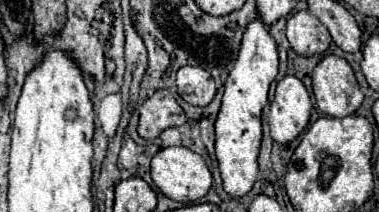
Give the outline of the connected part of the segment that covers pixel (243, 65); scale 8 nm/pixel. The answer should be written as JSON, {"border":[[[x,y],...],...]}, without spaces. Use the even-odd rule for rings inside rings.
{"border":[[[262,16],[248,22],[240,52],[232,72],[224,84],[224,98],[216,118],[216,158],[224,182],[224,190],[230,196],[244,196],[256,182],[258,174],[258,150],[262,140],[262,108],[268,102],[268,88],[278,76],[278,46],[268,32],[268,24]]]}

